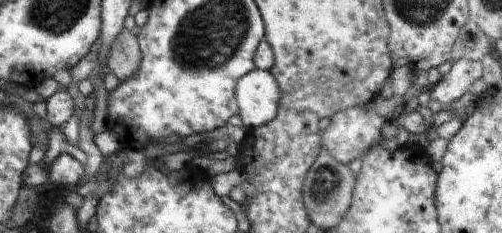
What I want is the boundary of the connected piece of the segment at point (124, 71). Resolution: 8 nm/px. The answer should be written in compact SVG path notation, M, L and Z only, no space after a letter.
M138 30L123 31L112 43L112 49L108 53L107 70L116 76L122 84L137 77L144 58L138 40Z

